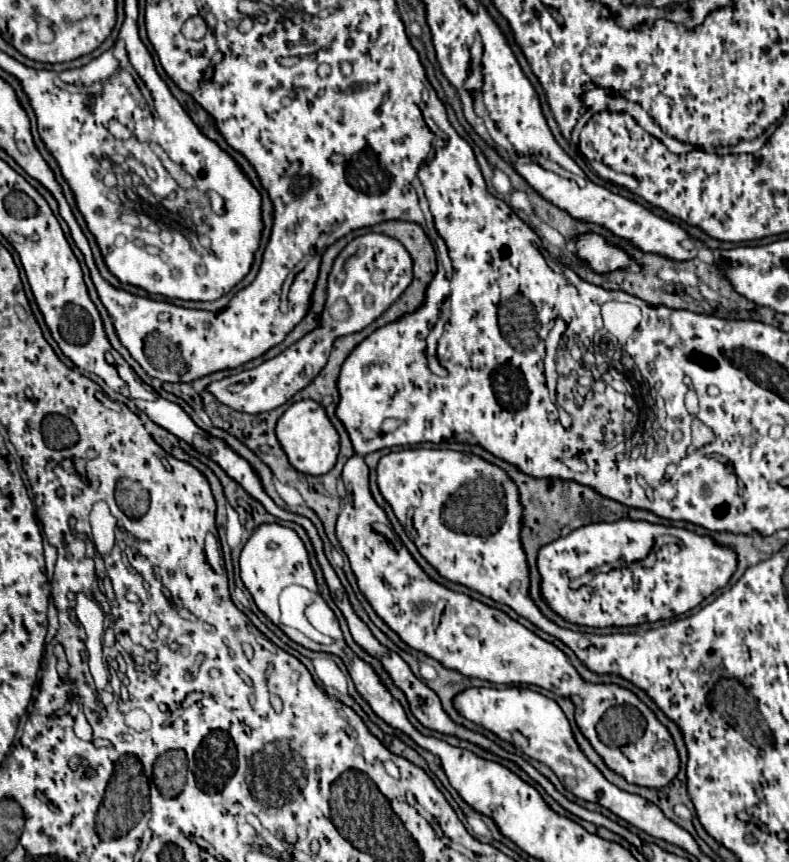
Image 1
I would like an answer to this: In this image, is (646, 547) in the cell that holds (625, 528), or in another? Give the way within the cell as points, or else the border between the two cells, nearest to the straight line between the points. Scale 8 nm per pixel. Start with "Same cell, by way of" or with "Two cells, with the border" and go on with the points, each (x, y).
Same cell, by way of (641, 541)

